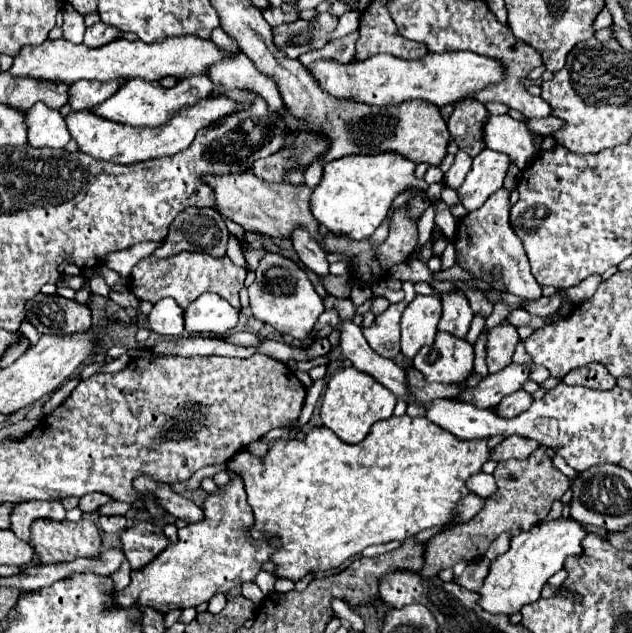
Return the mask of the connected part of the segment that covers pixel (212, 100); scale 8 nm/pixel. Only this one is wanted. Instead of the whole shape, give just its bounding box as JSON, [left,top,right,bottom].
[65,92,249,164]

